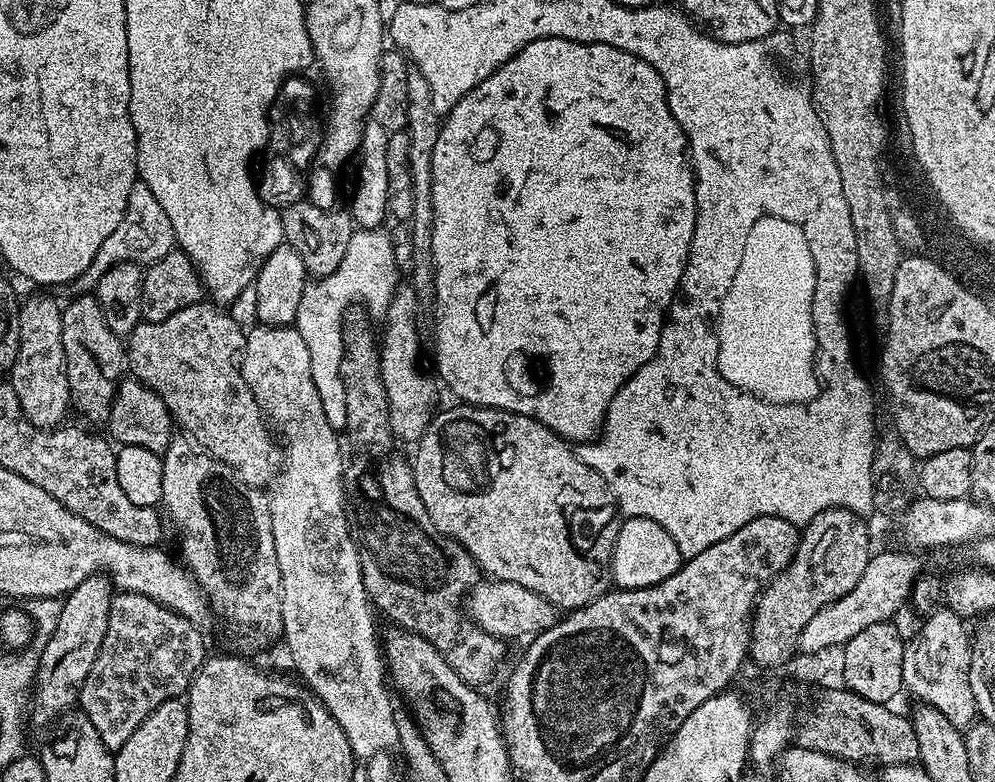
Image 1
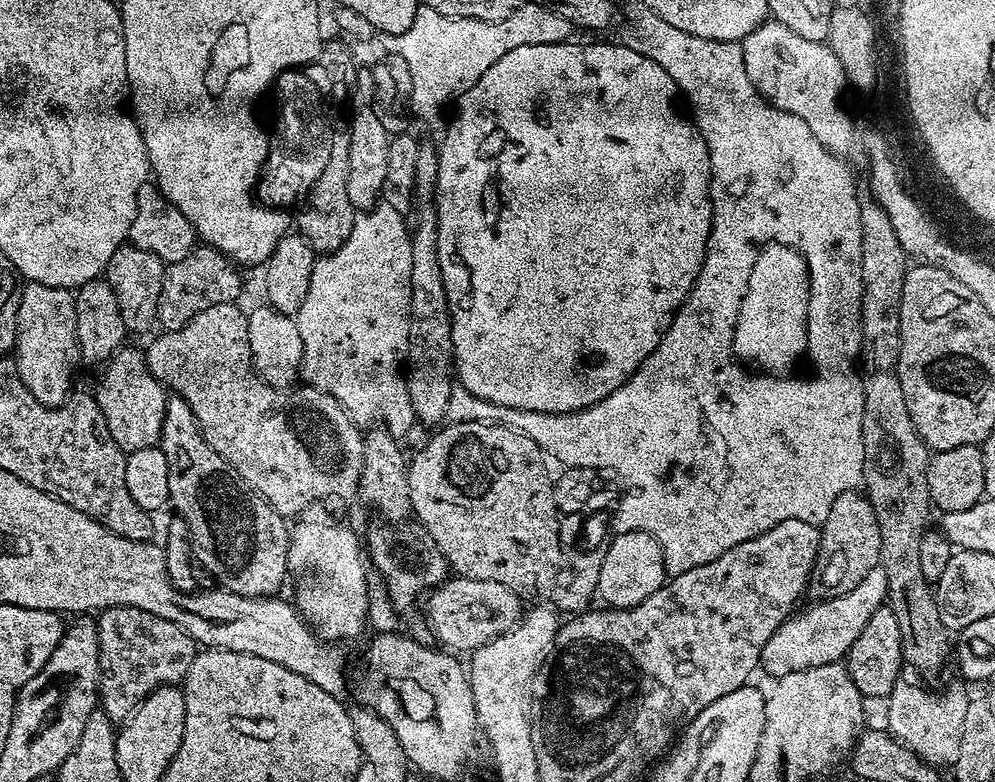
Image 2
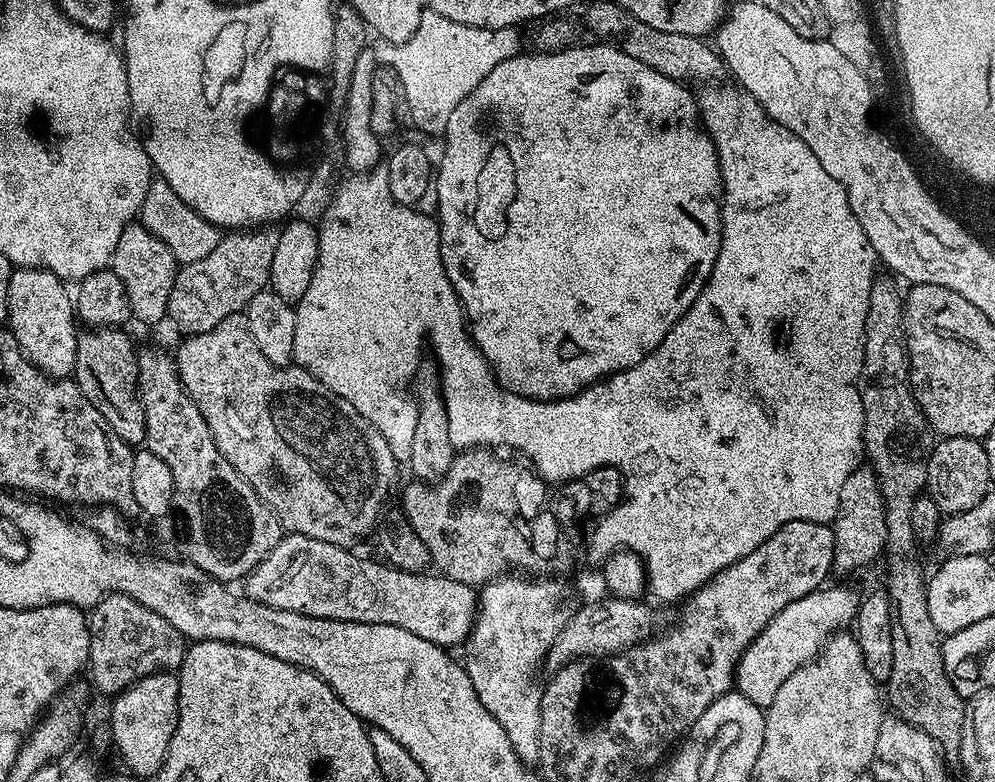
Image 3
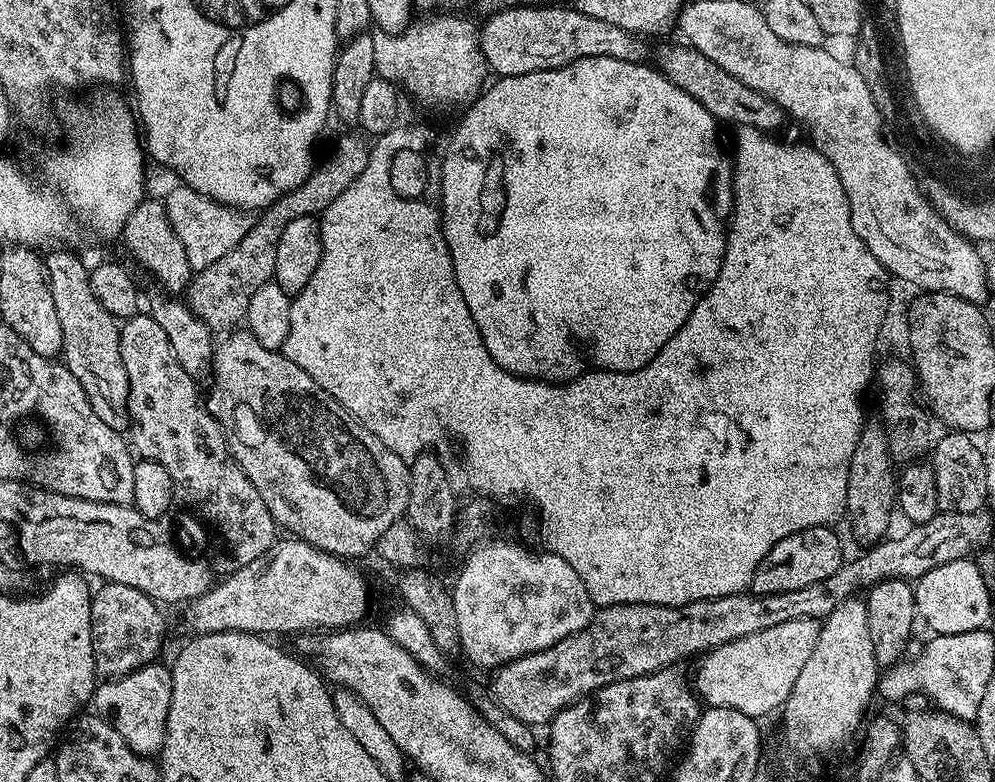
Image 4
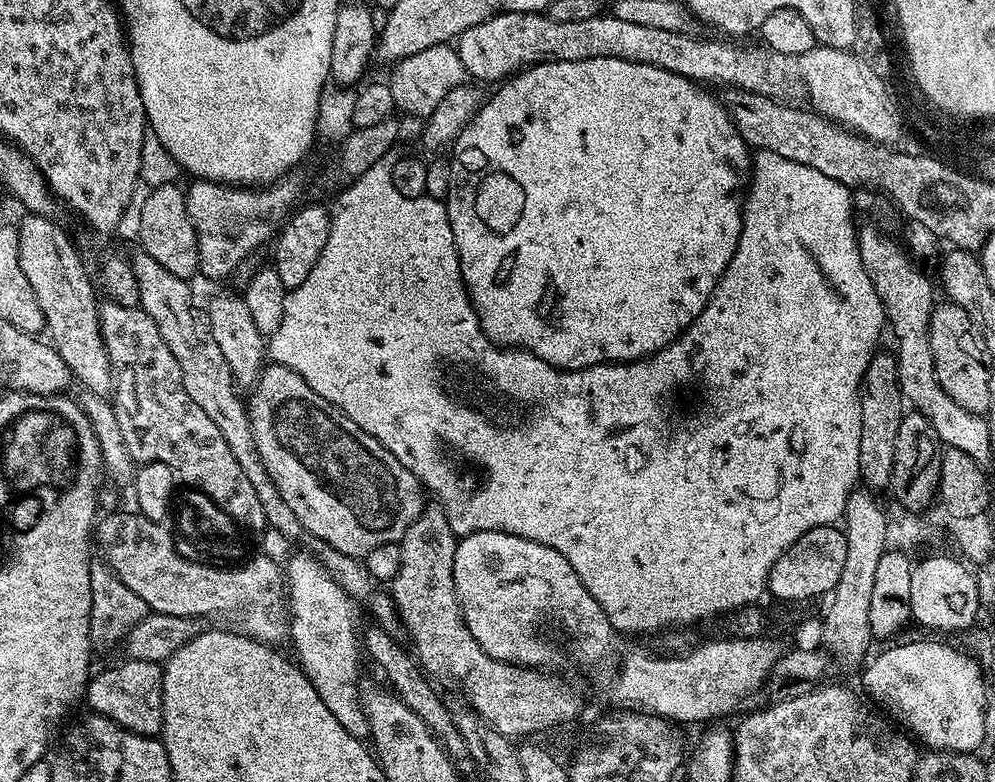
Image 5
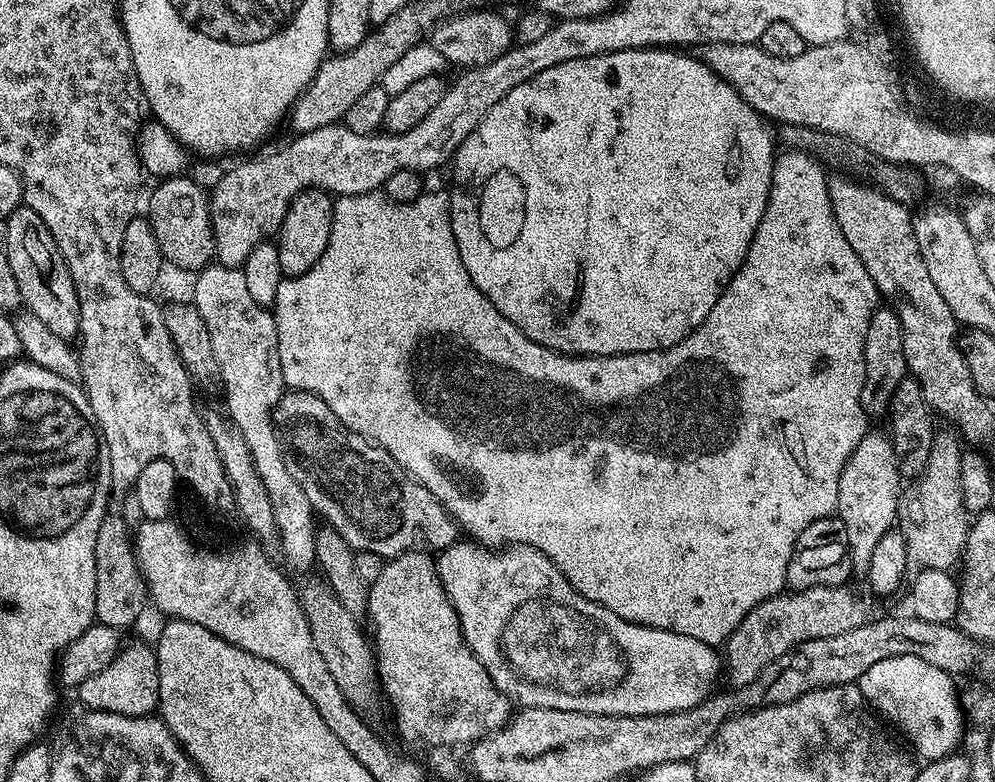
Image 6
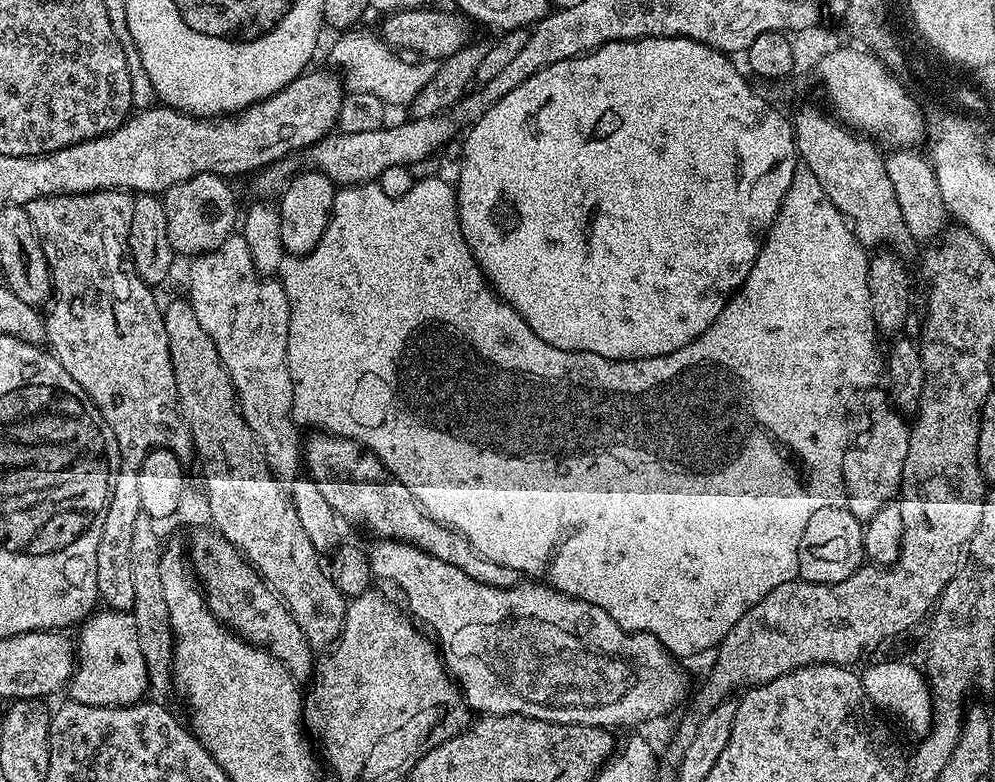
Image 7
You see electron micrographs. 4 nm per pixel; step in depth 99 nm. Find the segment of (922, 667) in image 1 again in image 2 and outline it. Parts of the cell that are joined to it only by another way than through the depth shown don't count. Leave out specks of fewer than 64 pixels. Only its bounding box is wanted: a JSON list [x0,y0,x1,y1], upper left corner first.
[887,667,970,766]

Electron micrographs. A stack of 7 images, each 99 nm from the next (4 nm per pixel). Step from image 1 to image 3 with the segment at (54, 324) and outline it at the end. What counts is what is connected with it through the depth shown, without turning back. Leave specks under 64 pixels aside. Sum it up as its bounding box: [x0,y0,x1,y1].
[7,268,78,380]

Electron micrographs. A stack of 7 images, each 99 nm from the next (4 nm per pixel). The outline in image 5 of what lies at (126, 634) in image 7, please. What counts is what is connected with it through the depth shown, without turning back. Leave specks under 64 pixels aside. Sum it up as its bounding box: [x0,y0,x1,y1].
[86,659,164,736]

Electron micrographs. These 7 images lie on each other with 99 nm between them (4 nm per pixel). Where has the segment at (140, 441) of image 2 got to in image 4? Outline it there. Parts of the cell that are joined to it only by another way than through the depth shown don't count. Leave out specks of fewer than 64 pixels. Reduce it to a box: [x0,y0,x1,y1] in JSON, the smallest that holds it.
[43,246,130,433]

